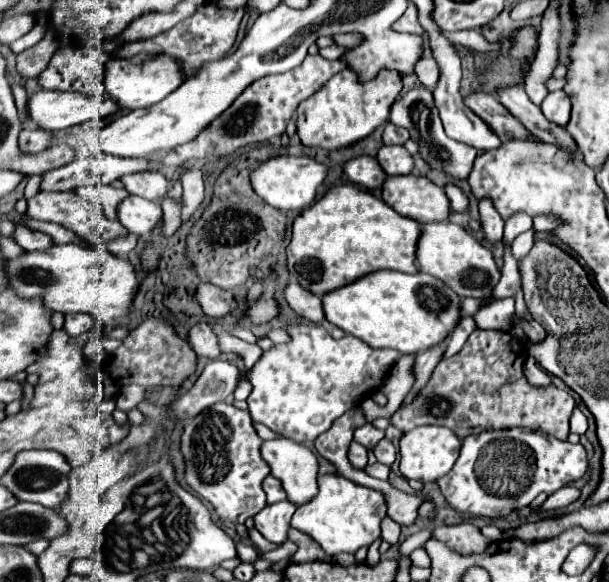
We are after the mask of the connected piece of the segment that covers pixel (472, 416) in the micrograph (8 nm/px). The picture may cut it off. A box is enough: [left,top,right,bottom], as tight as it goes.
[390,329,574,441]

